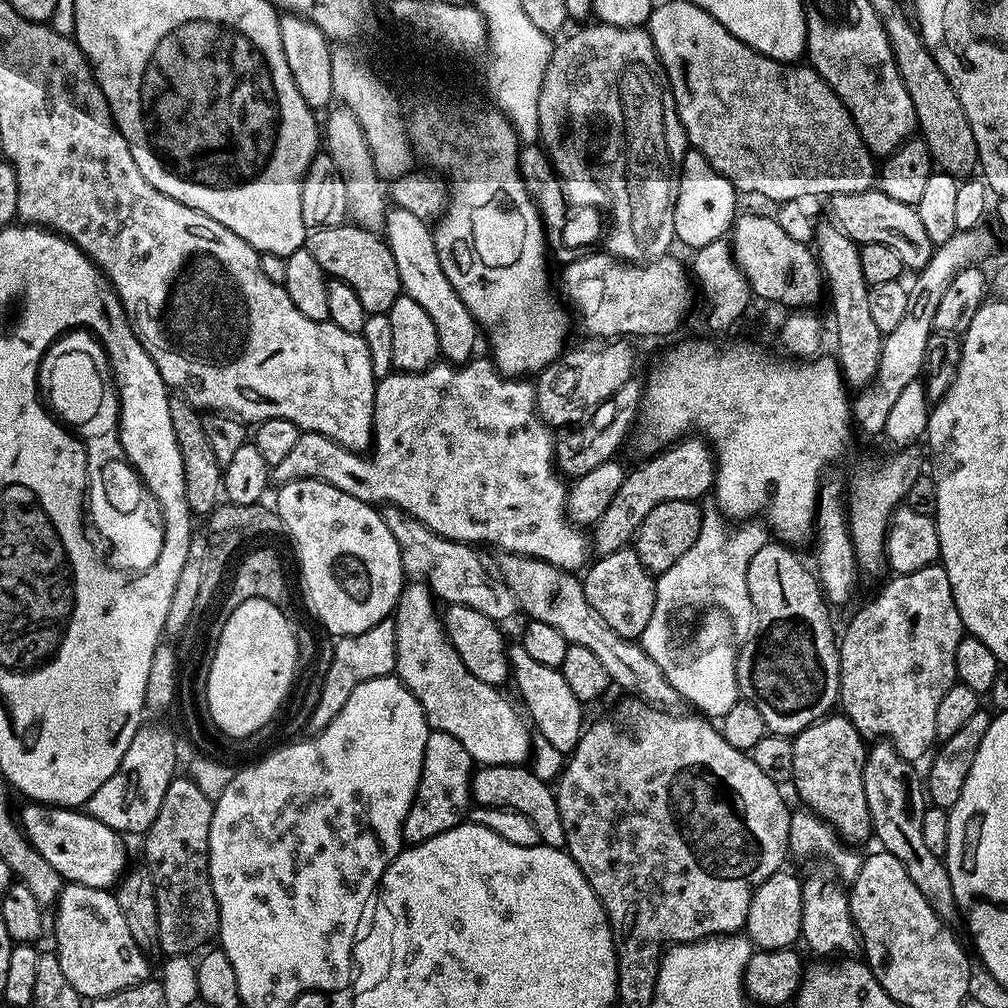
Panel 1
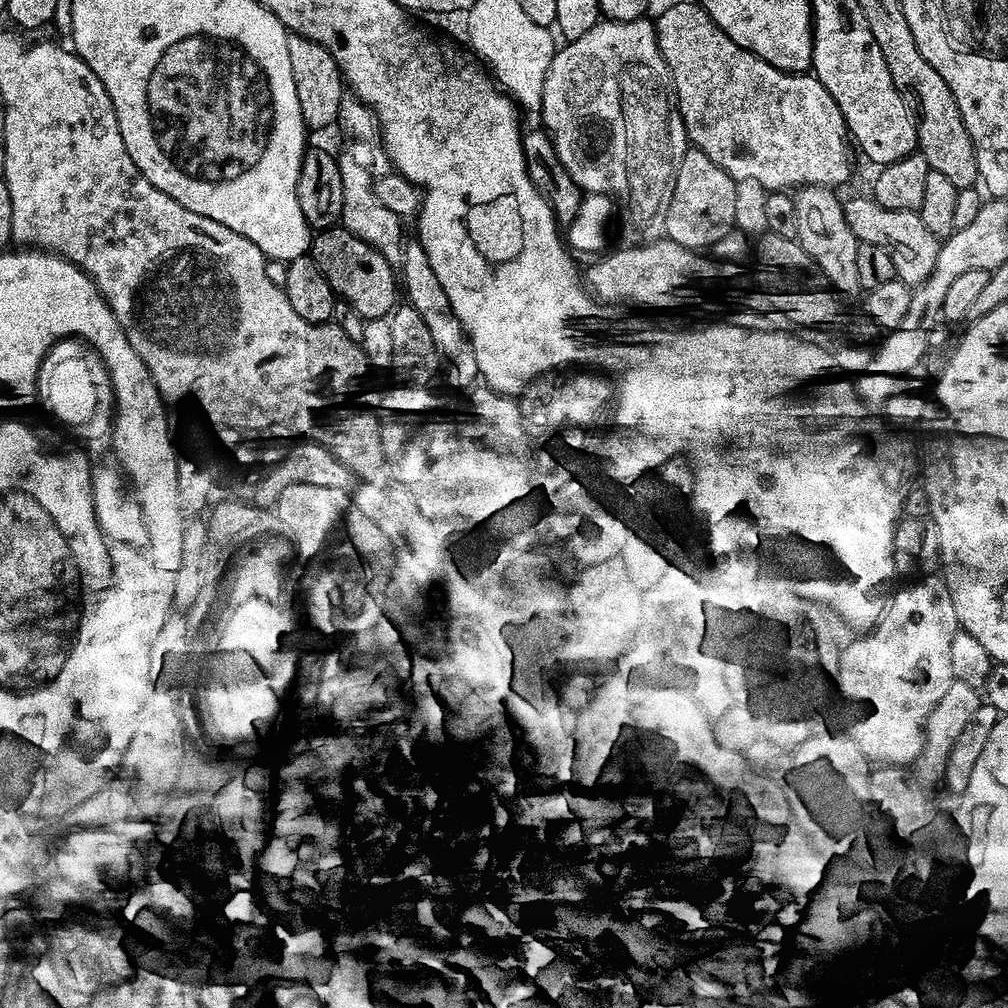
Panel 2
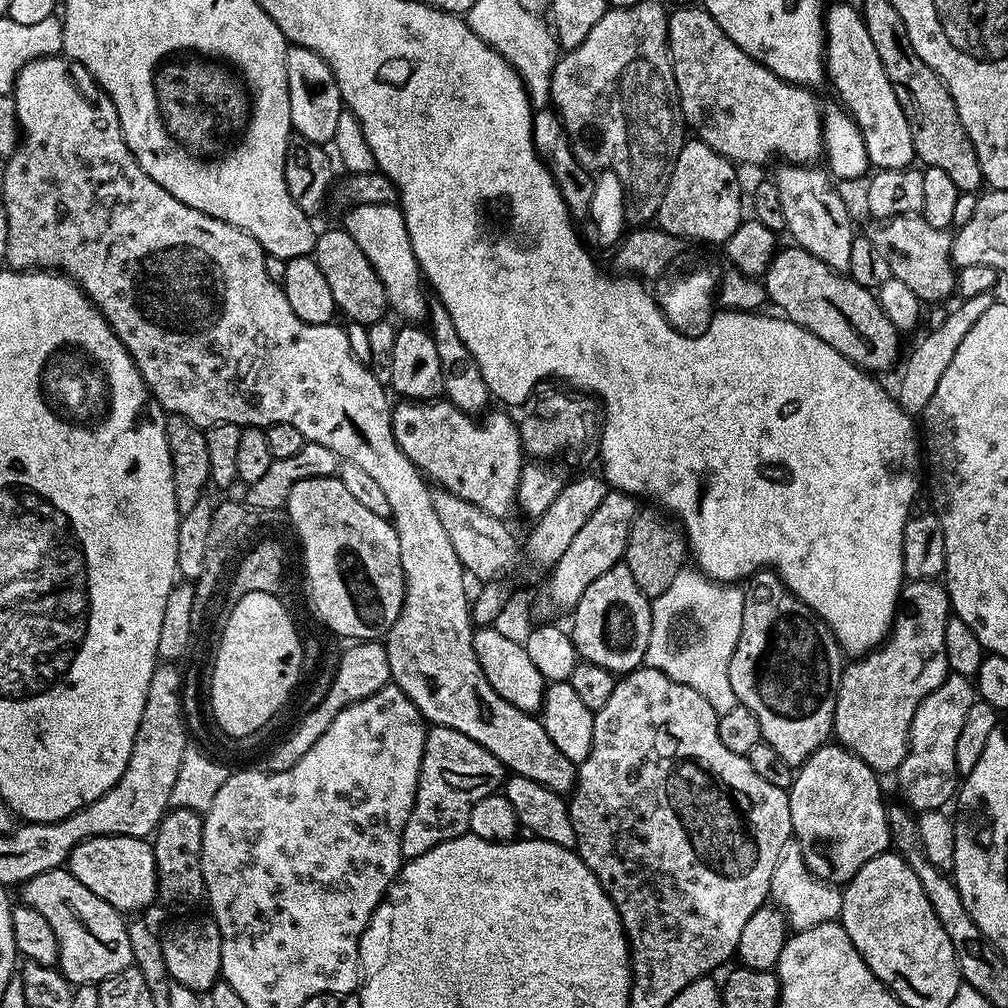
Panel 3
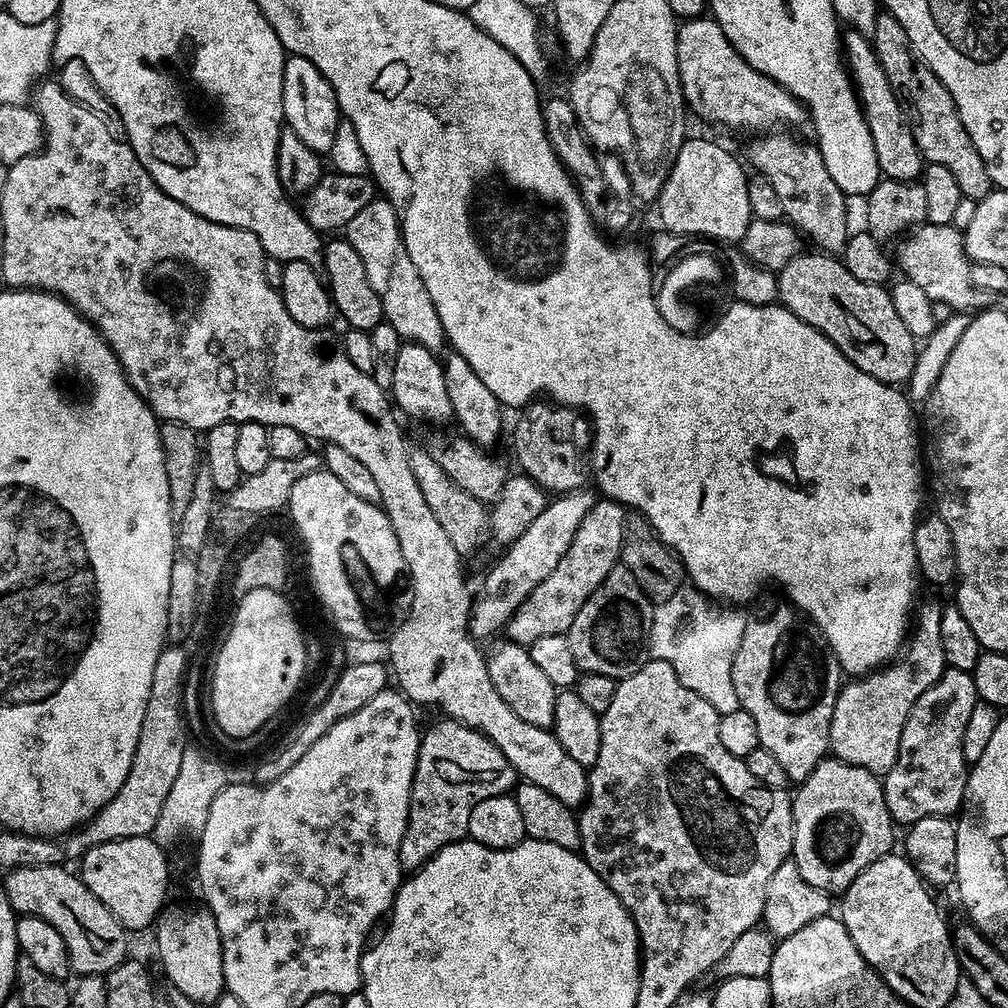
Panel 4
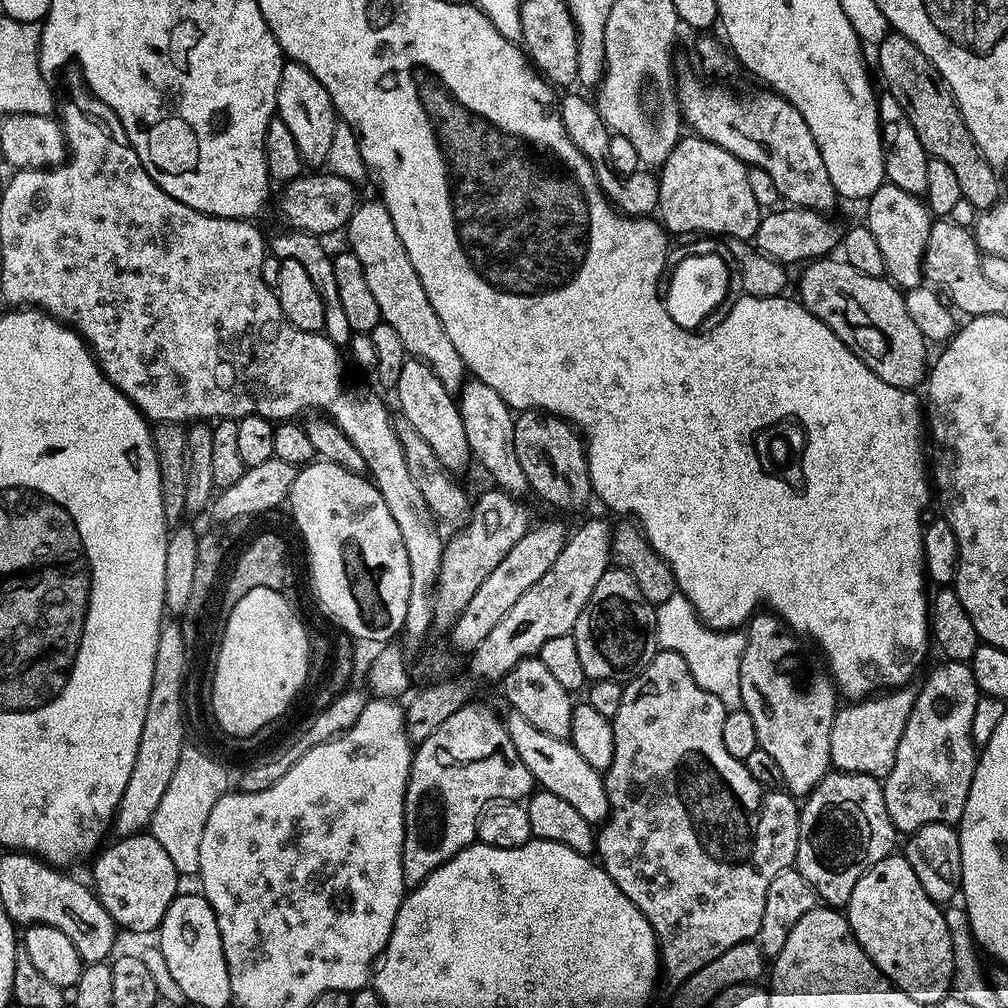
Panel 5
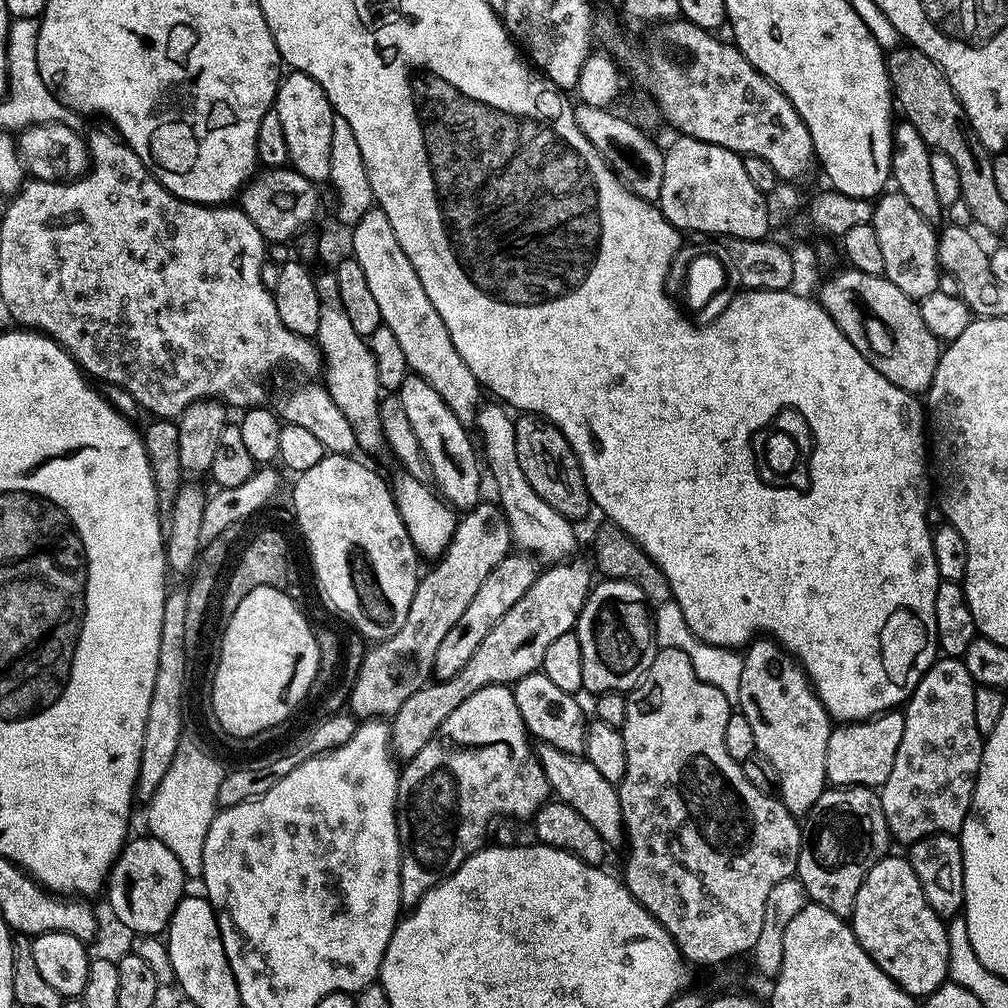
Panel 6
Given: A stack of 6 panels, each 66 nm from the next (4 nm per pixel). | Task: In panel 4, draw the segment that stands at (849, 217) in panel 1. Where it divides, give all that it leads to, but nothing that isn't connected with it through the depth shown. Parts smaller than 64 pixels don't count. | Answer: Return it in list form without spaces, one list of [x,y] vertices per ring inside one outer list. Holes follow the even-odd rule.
[[[917,224],[899,241],[894,251],[894,264],[902,271],[903,279],[920,286],[933,305],[945,304],[948,310],[967,313],[969,310],[984,310],[993,303],[991,292],[978,290],[970,282],[973,261],[964,253],[964,238],[953,224]]]

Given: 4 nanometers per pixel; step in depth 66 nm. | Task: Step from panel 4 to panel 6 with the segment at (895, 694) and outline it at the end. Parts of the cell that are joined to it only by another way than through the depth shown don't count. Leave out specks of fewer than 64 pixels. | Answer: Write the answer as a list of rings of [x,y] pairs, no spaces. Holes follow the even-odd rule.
[[[900,710],[881,712],[868,720],[837,723],[830,734],[830,742],[826,742],[828,784],[837,788],[862,786],[879,790],[886,778],[890,778],[894,754],[898,750],[898,742],[902,742],[903,729],[904,714]]]

